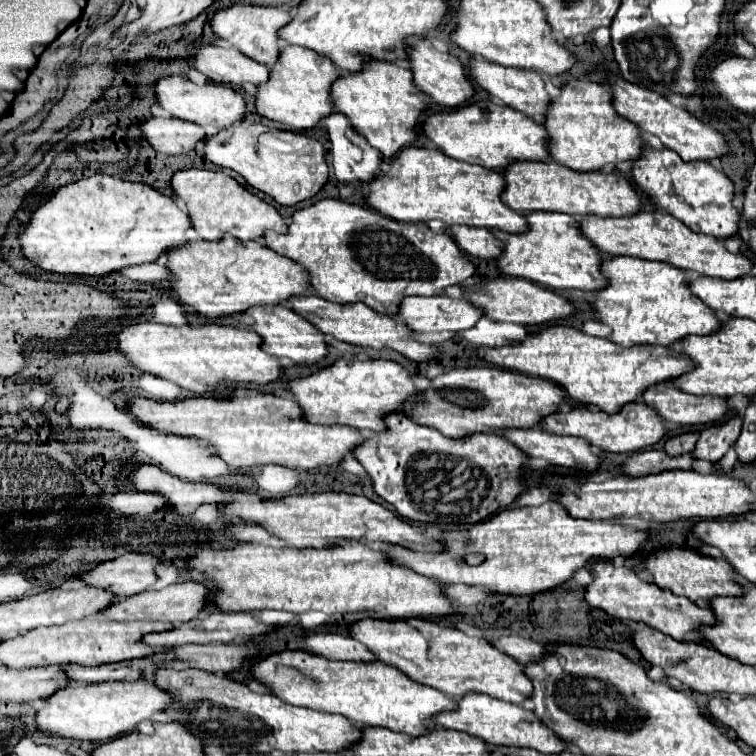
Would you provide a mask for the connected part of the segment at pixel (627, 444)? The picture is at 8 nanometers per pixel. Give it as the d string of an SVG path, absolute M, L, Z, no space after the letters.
M643 401L629 403L629 405L625 405L625 409L621 409L621 413L615 413L615 415L597 411L597 409L587 409L587 407L573 409L567 413L563 413L563 411L553 413L553 417L545 417L543 429L549 433L557 433L557 435L583 437L593 447L601 447L603 451L611 451L611 453L631 453L631 451L651 447L651 445L659 443L669 431L665 421L659 417L659 413L651 405L645 405Z

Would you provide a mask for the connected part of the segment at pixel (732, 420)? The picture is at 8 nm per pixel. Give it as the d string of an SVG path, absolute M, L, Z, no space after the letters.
M737 415L729 417L725 423L717 423L703 429L697 439L693 457L701 461L717 463L737 441L739 431L741 431L741 419Z

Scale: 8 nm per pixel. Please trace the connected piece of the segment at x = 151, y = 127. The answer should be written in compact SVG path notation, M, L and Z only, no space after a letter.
M153 117L141 125L151 147L165 155L183 155L195 149L197 143L207 139L205 129L181 119Z

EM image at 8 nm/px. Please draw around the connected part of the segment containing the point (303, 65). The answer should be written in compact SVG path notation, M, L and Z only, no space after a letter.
M287 45L281 51L279 63L271 67L271 79L265 85L259 85L255 107L263 117L289 125L293 131L313 129L321 119L335 113L329 93L333 81L339 77L341 73L331 59L307 47Z

